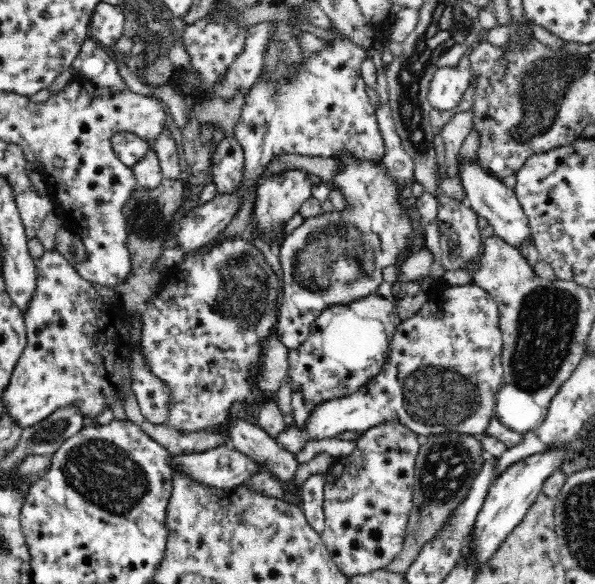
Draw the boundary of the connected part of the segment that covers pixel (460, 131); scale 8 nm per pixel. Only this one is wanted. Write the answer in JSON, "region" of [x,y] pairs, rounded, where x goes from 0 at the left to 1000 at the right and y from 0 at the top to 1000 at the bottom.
{"region":[[[787,185],[782,192],[763,195],[743,219],[743,238],[748,250],[748,281],[753,305],[763,305],[768,298],[766,267],[775,257],[780,238],[797,219],[797,187]]]}

